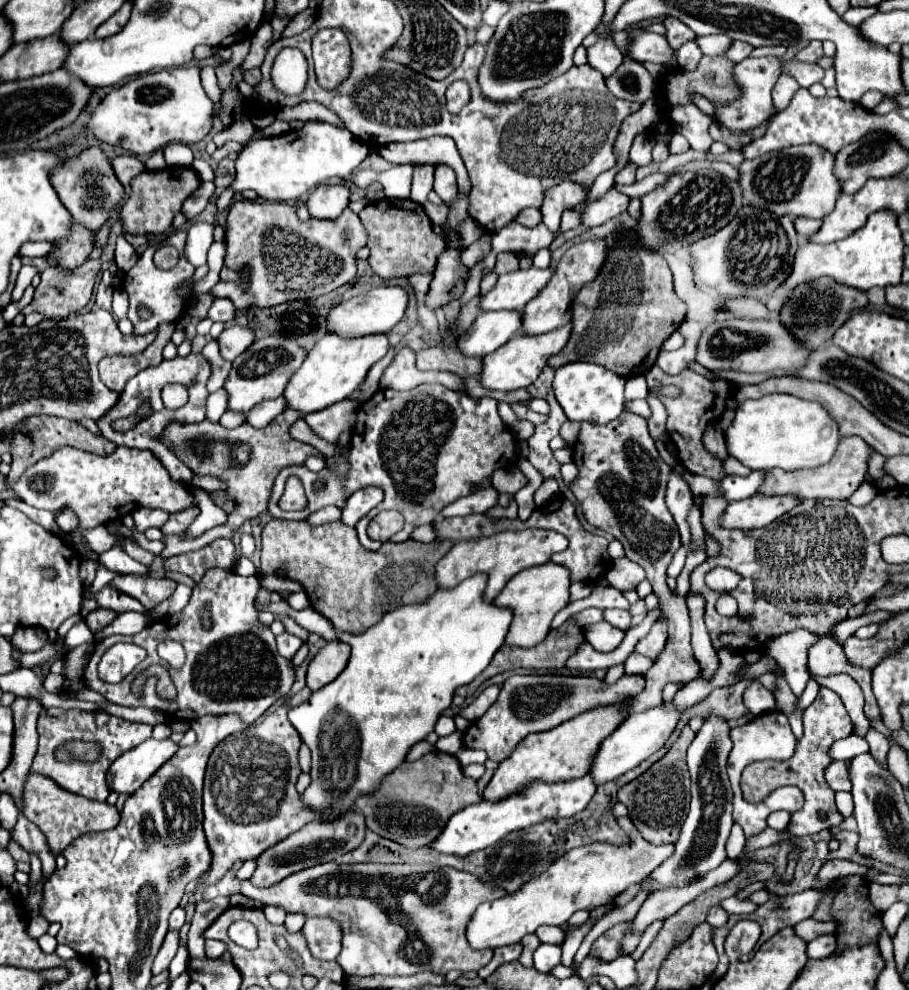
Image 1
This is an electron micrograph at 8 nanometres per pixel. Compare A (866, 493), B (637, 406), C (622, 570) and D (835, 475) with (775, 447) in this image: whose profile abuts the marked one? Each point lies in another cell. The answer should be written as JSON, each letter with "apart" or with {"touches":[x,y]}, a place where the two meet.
{"A":"apart","B":"apart","C":"apart","D":{"touches":[806,467]}}

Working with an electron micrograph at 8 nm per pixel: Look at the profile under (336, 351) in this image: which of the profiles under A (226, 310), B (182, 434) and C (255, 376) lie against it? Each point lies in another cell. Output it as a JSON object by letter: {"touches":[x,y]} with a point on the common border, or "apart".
{"A":"apart","B":{"touches":[296,410]},"C":{"touches":[294,372]}}

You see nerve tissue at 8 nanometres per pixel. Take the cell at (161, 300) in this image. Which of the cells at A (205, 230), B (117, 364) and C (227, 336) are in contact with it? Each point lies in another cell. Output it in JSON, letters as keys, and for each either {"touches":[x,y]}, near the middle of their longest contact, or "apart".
{"A":{"touches":[184,253]},"B":{"touches":[163,322]},"C":"apart"}

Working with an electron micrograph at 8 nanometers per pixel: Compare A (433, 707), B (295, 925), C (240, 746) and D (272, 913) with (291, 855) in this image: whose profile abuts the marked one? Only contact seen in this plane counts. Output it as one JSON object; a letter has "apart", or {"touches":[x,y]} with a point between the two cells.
{"A":{"touches":[337,816]},"B":"apart","C":{"touches":[285,838]},"D":"apart"}

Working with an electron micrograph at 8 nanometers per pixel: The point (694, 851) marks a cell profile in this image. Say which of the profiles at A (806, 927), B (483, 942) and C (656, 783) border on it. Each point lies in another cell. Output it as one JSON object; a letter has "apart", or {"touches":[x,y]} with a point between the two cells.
{"A":"apart","B":{"touches":[661,860]},"C":{"touches":[689,787]}}

